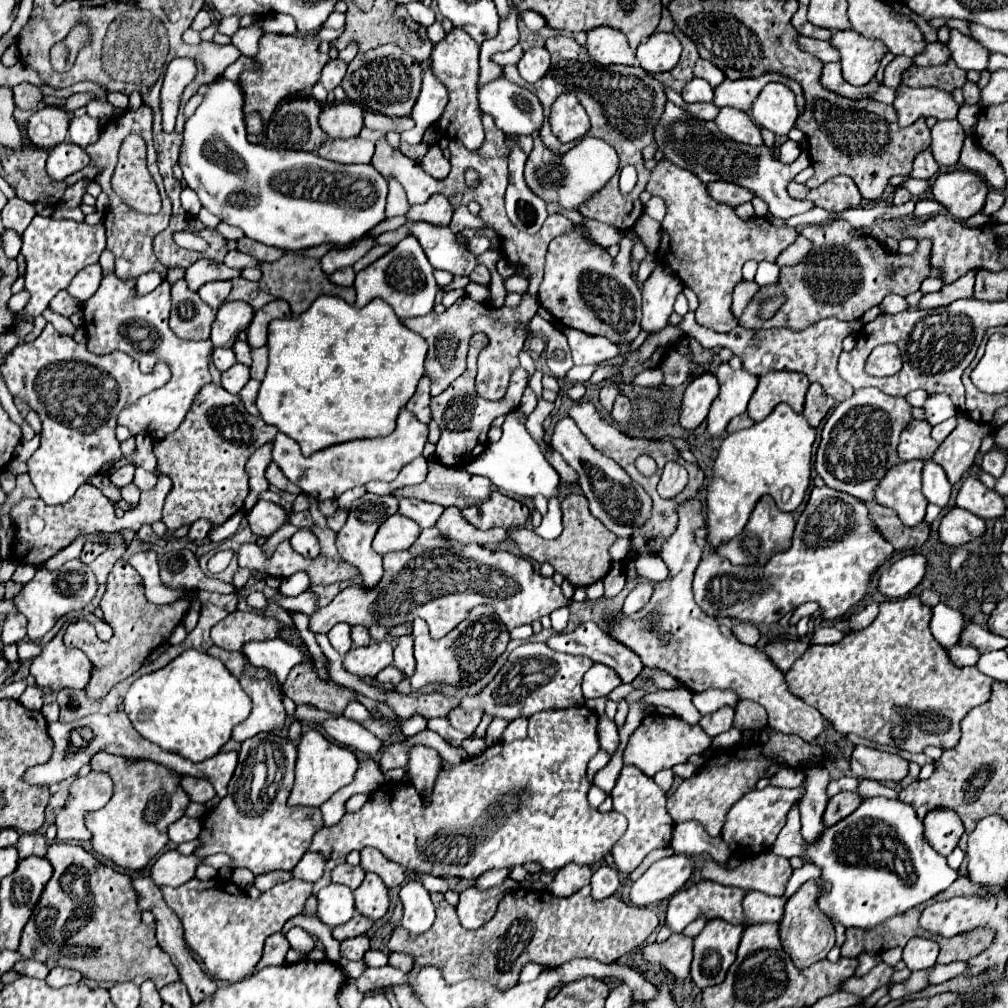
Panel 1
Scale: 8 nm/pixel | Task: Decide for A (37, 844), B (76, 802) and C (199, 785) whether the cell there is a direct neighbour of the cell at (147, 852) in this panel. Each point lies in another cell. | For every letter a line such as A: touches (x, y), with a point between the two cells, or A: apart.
A: apart
B: touches (100, 807)
C: touches (183, 789)

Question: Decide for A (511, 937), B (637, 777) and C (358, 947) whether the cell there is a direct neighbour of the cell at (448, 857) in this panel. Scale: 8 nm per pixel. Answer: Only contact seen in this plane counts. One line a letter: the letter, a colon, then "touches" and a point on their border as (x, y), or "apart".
A: apart
B: touches (626, 827)
C: apart

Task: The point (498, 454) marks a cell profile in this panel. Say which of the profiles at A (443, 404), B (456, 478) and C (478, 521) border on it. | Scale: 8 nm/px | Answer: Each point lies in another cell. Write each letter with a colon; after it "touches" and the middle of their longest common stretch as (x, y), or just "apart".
A: touches (477, 456)
B: touches (479, 475)
C: touches (503, 492)

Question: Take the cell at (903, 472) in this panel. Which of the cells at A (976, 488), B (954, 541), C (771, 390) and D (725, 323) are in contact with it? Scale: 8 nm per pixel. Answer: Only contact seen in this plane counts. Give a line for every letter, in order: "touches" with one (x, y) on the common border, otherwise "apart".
A: apart
B: apart
C: apart
D: apart

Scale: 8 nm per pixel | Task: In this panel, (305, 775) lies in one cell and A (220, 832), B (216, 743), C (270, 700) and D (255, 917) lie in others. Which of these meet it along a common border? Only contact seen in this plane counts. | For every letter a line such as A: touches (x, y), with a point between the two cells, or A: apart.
A: touches (293, 784)
B: apart
C: apart
D: apart

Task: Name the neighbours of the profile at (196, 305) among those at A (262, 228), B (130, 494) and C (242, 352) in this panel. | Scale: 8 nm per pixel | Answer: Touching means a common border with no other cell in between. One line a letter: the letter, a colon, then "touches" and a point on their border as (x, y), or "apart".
A: apart
B: apart
C: apart

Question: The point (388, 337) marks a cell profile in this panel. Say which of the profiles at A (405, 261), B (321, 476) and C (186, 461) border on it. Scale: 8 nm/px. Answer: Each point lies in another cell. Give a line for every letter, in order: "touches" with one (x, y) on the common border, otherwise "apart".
A: touches (383, 301)
B: touches (342, 441)
C: touches (269, 423)

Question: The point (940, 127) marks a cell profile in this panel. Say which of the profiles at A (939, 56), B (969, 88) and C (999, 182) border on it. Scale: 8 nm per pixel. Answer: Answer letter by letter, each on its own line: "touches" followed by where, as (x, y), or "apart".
A: apart
B: apart
C: touches (961, 147)

